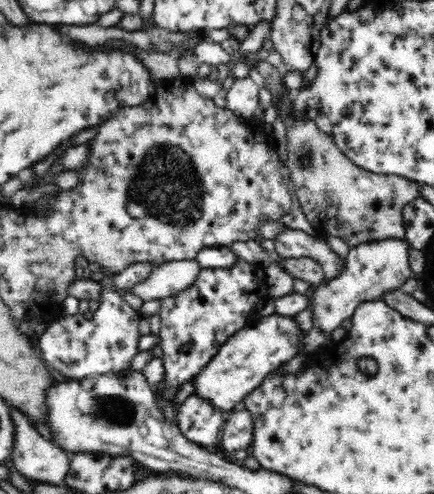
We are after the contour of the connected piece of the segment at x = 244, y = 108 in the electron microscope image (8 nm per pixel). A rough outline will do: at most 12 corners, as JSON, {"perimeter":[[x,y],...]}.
{"perimeter":[[256,77],[237,78],[226,109],[239,117],[258,114]]}

